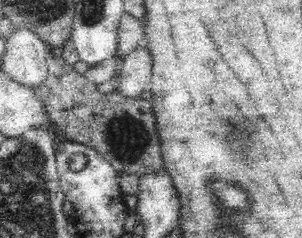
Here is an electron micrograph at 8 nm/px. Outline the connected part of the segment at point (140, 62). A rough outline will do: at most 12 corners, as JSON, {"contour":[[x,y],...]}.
{"contour":[[140,44],[124,56],[119,89],[138,96],[152,86],[153,54]]}

